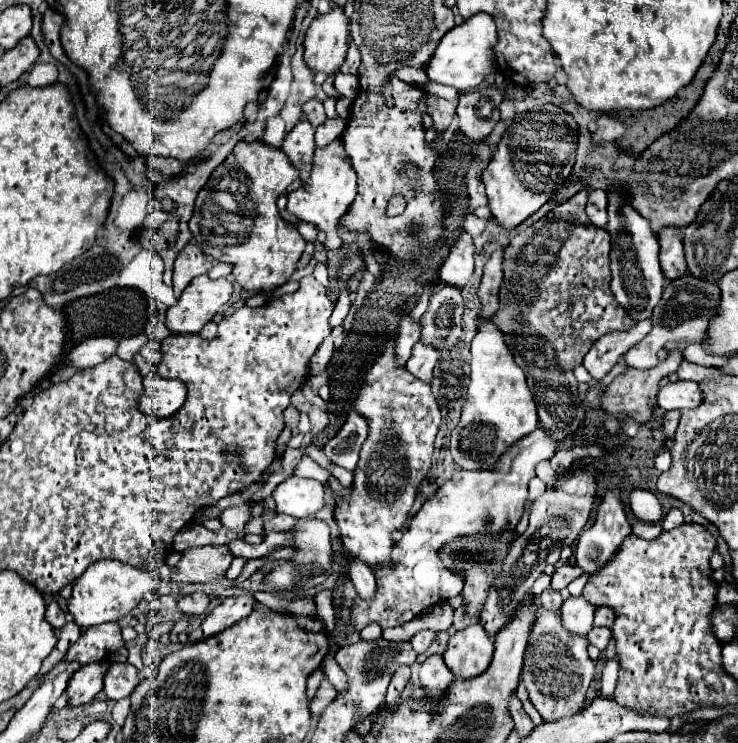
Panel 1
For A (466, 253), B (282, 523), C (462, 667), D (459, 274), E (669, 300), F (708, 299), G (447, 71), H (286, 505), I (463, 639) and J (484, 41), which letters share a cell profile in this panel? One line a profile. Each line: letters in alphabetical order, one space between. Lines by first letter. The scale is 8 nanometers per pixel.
A D
B
C I
E F
G J
H

